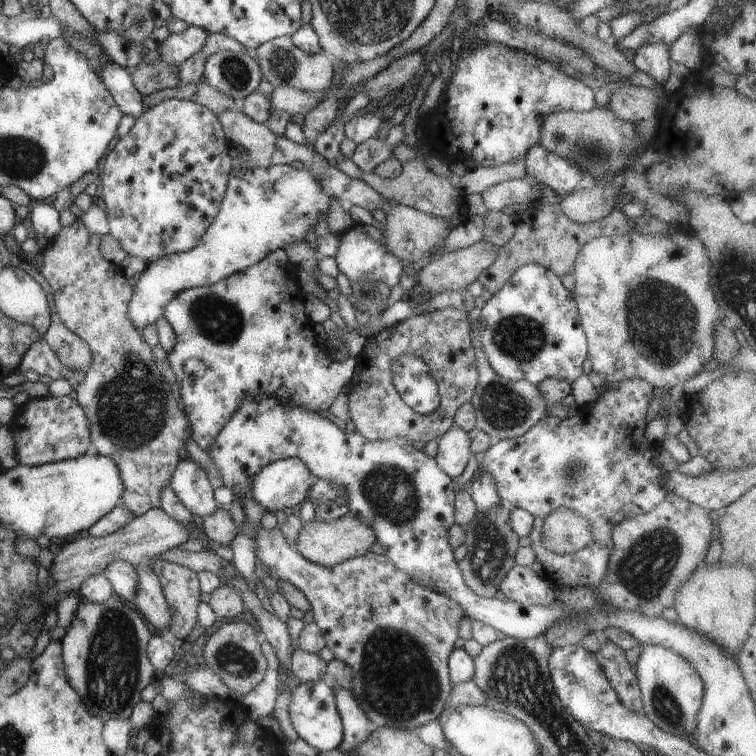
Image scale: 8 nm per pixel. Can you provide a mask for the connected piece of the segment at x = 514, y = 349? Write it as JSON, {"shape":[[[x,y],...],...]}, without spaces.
{"shape":[[[525,263],[511,273],[503,286],[480,309],[479,342],[491,370],[508,381],[526,380],[536,385],[543,379],[564,380],[571,384],[582,373],[587,341],[572,292],[567,291],[551,270],[535,263]]]}

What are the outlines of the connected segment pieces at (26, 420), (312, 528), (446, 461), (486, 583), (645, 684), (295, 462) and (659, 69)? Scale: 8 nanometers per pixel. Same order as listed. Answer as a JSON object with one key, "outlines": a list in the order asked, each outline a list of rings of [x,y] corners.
{"outlines":[[[[68,396],[30,398],[19,408],[7,426],[15,442],[19,465],[37,466],[61,459],[73,459],[83,455],[90,443],[89,424],[85,413],[79,403]]],[[[343,515],[331,522],[323,522],[312,520],[302,522],[299,529],[297,542],[294,544],[294,549],[307,560],[321,564],[321,566],[335,566],[347,558],[359,556],[364,552],[369,551],[369,548],[375,542],[375,534],[371,528],[367,528],[365,524],[361,524],[357,518],[353,516]]],[[[453,426],[438,439],[433,460],[445,476],[455,478],[463,472],[471,454],[467,433],[461,428]]],[[[506,503],[495,504],[495,508],[487,512],[475,510],[475,516],[467,526],[463,526],[465,531],[465,556],[457,561],[459,572],[463,576],[464,583],[469,590],[481,597],[494,598],[498,596],[499,585],[505,576],[515,566],[514,554],[518,549],[518,536],[511,530],[509,520],[510,506]]],[[[657,645],[641,646],[635,665],[637,686],[641,694],[643,713],[659,730],[688,742],[695,732],[695,719],[702,703],[703,681],[695,669],[679,654]]],[[[285,457],[266,464],[251,483],[253,500],[265,510],[283,510],[303,503],[314,477],[302,460]]],[[[643,44],[633,54],[632,64],[645,72],[657,85],[663,85],[669,72],[669,52],[667,44]]]]}

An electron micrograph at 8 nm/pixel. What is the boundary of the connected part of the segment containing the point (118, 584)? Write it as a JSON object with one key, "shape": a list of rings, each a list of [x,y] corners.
{"shape":[[[111,560],[102,573],[107,576],[107,580],[111,582],[113,593],[125,601],[131,603],[131,599],[137,590],[137,573],[134,566],[125,562],[125,560]]]}

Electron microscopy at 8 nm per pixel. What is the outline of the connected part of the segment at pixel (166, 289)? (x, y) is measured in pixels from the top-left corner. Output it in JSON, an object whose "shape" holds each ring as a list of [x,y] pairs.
{"shape":[[[289,163],[247,170],[234,164],[219,212],[197,244],[187,252],[167,254],[146,262],[127,304],[127,318],[133,326],[140,331],[155,324],[163,314],[165,304],[180,290],[215,284],[234,272],[257,264],[269,252],[285,250],[289,244],[304,240],[307,232],[314,230],[318,218],[329,212],[332,197],[315,181],[307,169],[298,170]]]}

